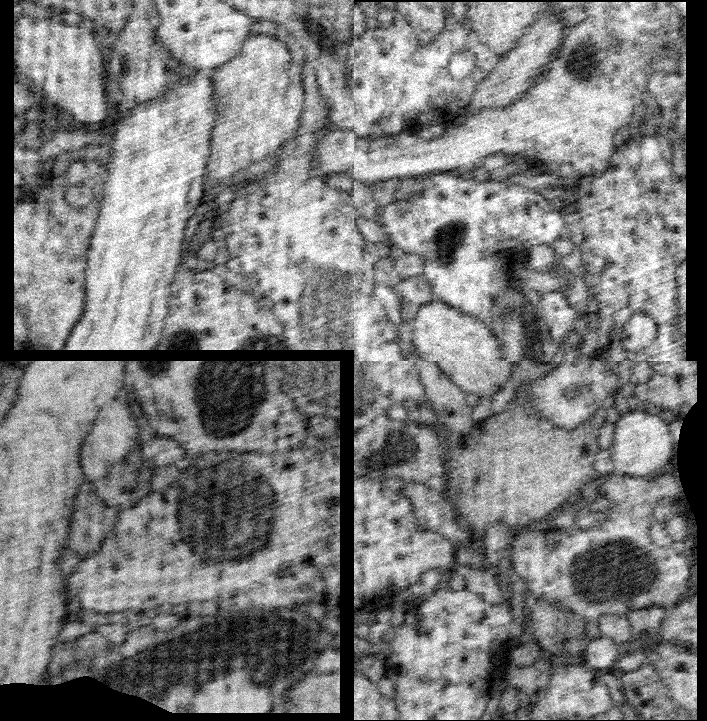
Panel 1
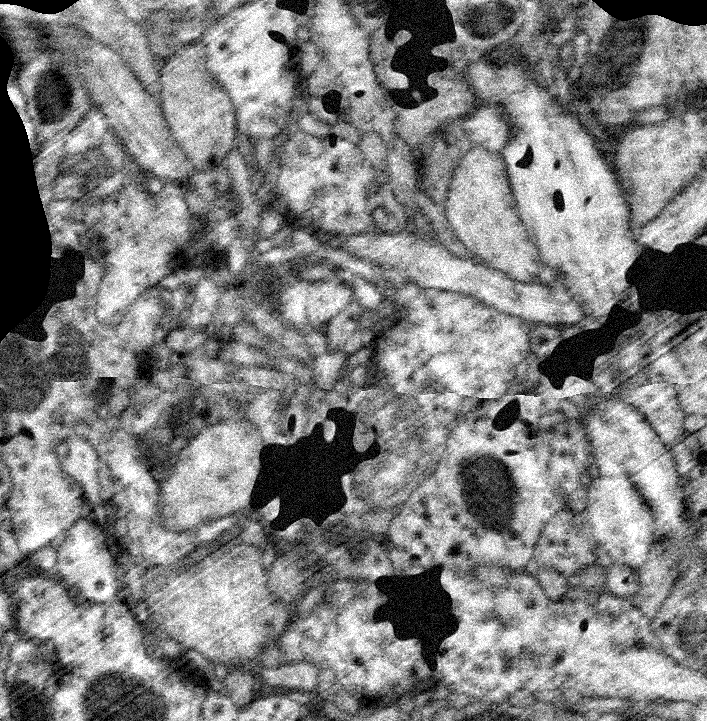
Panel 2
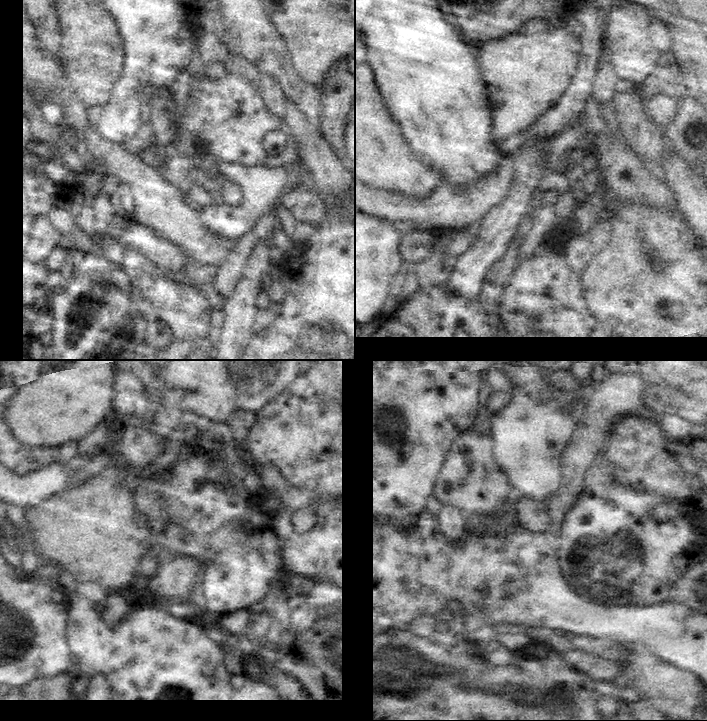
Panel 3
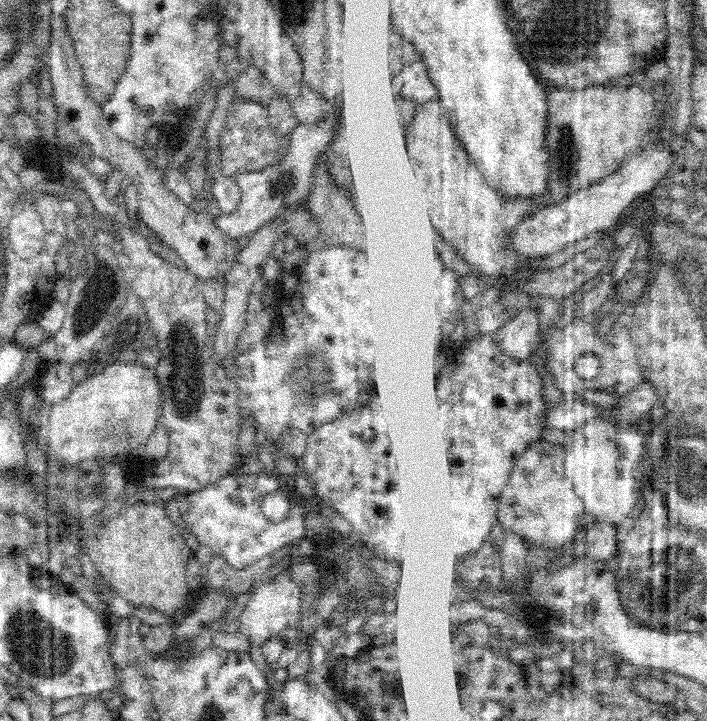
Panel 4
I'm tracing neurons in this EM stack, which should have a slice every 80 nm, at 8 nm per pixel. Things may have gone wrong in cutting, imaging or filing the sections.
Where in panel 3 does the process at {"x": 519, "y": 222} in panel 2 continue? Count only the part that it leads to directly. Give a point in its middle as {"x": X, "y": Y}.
{"x": 364, "y": 139}

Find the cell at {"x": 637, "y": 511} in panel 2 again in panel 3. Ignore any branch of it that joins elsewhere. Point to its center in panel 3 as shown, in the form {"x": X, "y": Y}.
{"x": 527, "y": 440}

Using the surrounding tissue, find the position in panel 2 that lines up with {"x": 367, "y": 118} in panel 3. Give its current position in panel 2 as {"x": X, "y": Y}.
{"x": 493, "y": 213}

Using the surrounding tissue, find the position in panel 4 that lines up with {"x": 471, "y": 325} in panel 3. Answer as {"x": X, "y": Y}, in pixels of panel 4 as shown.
{"x": 527, "y": 366}

